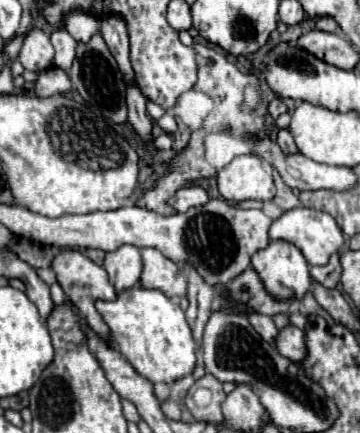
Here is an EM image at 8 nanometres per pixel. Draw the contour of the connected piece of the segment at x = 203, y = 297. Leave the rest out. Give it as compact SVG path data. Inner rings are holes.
M184 266L184 276L188 280L188 310L186 310L186 320L192 328L192 338L196 340L198 354L200 354L200 344L202 344L202 334L204 334L204 324L208 322L208 316L212 314L212 300L214 300L214 288L210 288L194 268Z

